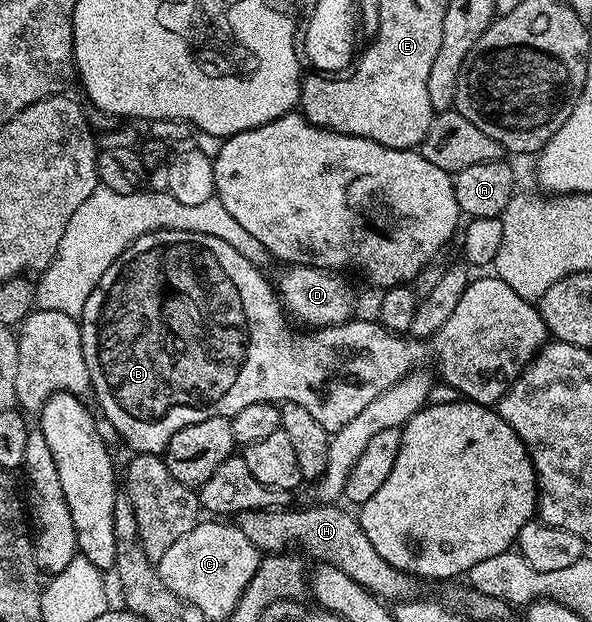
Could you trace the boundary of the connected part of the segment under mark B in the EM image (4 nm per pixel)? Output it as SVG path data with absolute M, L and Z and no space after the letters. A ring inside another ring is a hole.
M166 229L165 231L151 231L135 241L125 249L102 273L102 281L86 297L86 305L78 316L80 336L84 346L86 365L90 369L90 381L94 395L100 398L100 407L108 418L108 423L129 443L136 453L160 453L164 446L178 433L178 429L186 429L186 425L194 425L198 421L206 421L210 417L231 417L238 413L238 409L246 409L246 405L255 403L276 403L287 401L302 405L302 409L310 409L310 413L329 433L335 433L342 429L346 420L354 418L357 413L374 397L378 397L386 389L408 376L409 371L417 366L416 358L420 351L415 342L399 335L393 335L391 331L380 326L379 322L367 323L365 319L353 318L346 323L336 323L332 327L321 327L309 330L309 335L295 335L288 328L286 312L282 306L282 300L277 288L268 284L266 276L260 272L261 268L251 263L234 245L226 245L226 241L218 241L218 237L206 237L206 233L190 233L178 229Z

